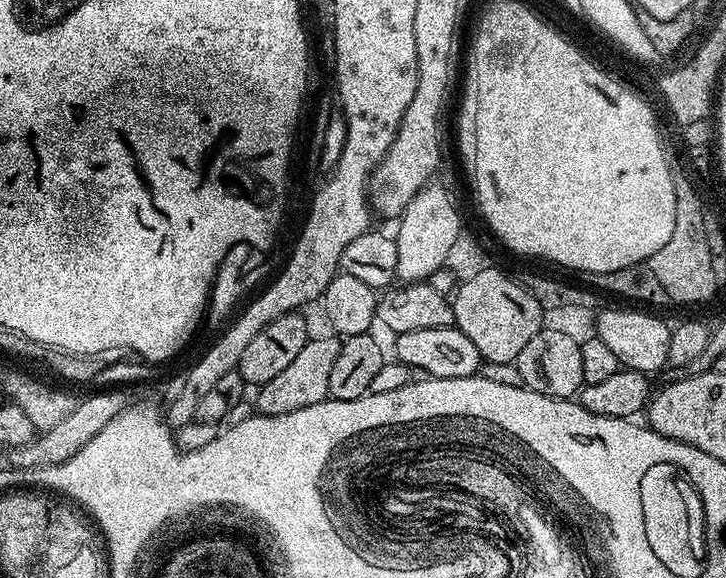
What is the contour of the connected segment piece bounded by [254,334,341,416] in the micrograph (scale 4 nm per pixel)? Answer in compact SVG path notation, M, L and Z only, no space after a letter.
M335 335L320 336L309 339L306 346L294 357L290 366L285 366L270 382L259 385L257 396L254 396L254 408L261 416L281 416L294 414L294 410L306 410L318 402L329 399L330 372L334 362L338 362L341 341Z

